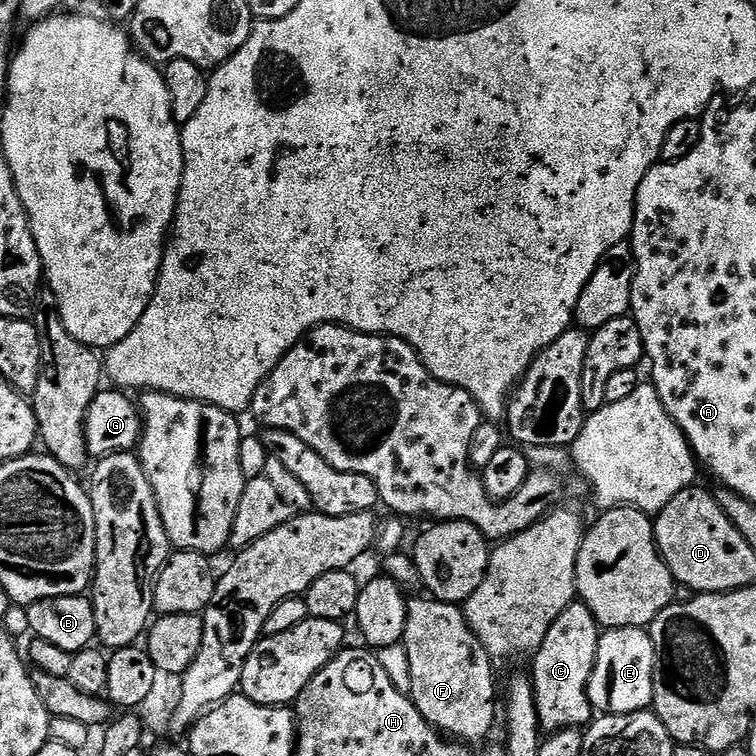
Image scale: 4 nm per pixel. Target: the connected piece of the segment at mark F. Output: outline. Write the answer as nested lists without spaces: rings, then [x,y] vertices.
[[[427,598],[428,600],[408,601],[408,617],[406,618],[406,630],[404,631],[404,639],[402,645],[408,652],[410,662],[410,678],[413,680],[412,691],[410,693],[414,706],[418,706],[418,710],[422,714],[422,718],[426,718],[426,722],[430,722],[437,732],[445,737],[451,738],[457,742],[463,742],[469,746],[479,745],[479,740],[484,740],[492,732],[492,727],[496,724],[496,676],[492,673],[493,657],[488,655],[487,650],[482,646],[480,639],[474,634],[474,630],[469,626],[468,620],[465,618],[463,611],[457,605],[443,604],[435,598]]]

